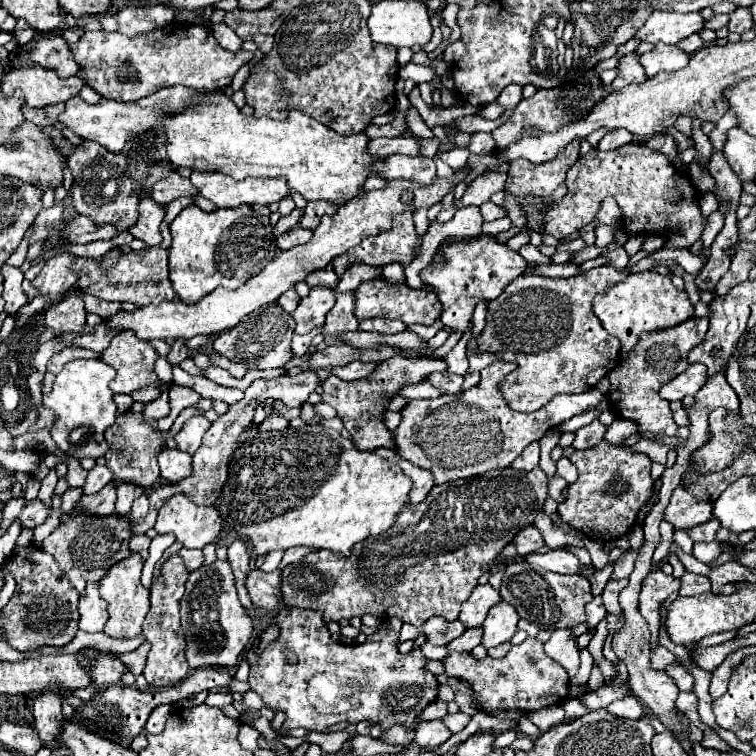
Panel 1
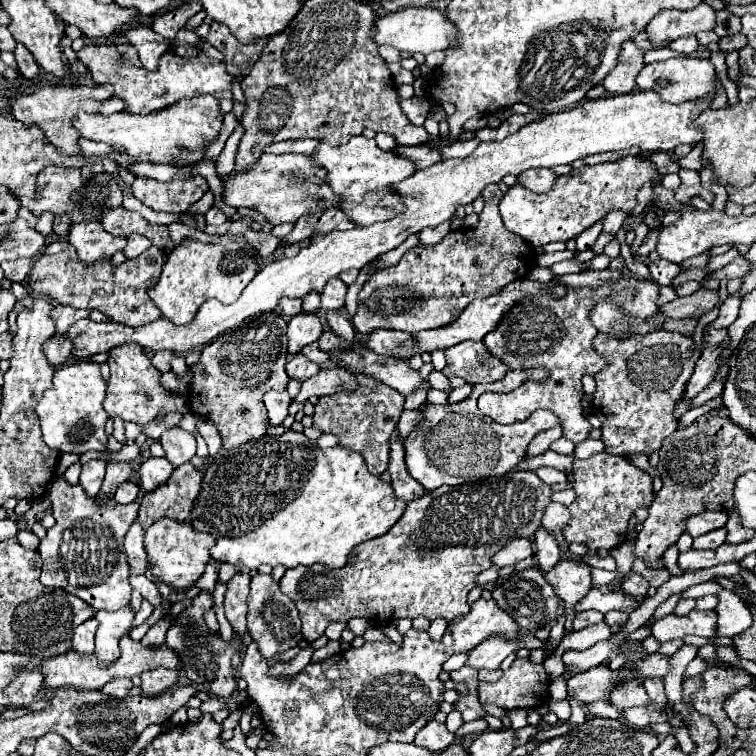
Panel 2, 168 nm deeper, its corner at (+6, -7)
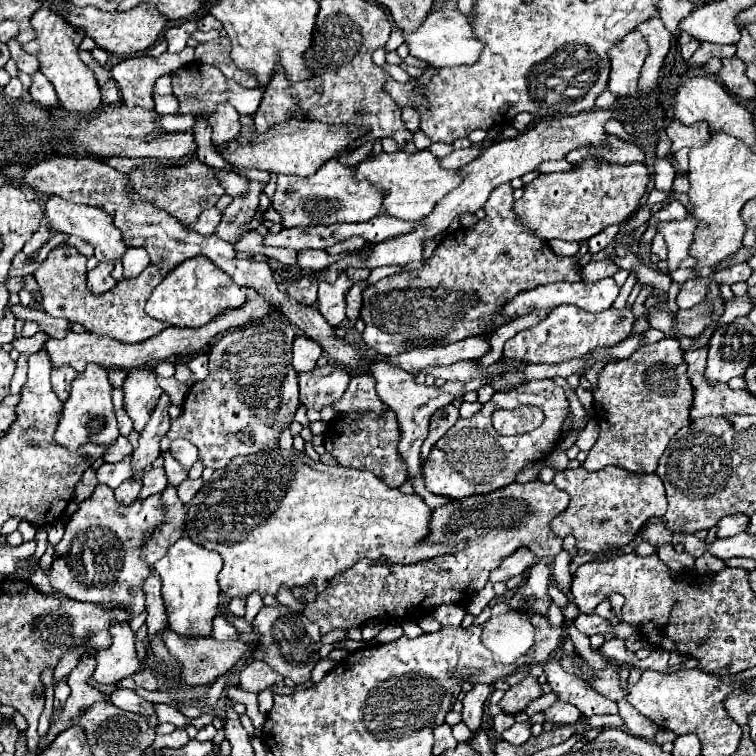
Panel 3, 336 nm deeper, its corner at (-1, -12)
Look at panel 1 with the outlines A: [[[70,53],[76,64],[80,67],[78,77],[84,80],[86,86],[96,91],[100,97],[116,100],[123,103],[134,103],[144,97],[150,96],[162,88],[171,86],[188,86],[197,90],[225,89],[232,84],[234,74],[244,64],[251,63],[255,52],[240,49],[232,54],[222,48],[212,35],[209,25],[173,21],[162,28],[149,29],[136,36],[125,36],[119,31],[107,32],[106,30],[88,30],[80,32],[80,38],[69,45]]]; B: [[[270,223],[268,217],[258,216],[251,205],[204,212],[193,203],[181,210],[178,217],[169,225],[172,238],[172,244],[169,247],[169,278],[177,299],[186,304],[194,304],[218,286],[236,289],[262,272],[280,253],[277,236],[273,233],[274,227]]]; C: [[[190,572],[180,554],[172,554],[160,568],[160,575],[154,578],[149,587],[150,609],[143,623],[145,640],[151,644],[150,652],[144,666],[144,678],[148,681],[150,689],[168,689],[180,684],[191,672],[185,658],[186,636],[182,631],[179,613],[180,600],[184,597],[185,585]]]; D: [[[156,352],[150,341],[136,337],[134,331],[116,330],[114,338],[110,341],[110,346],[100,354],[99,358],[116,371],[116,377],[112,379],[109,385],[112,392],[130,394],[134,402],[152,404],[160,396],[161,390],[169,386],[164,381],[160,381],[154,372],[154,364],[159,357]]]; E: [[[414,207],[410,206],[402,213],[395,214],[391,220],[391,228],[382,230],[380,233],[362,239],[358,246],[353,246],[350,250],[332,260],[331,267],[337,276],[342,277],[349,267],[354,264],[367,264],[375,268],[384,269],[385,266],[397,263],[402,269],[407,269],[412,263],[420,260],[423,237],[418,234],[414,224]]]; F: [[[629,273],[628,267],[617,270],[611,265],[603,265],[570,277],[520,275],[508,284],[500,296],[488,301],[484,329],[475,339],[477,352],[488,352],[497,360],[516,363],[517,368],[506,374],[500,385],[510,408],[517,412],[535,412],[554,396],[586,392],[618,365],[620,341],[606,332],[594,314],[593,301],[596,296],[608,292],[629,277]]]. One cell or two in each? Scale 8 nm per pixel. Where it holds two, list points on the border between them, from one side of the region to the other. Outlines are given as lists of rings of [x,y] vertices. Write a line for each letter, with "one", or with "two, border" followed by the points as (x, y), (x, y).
A: one
B: one
C: one
D: two, border (160, 390), (156, 386), (149, 384), (134, 390), (130, 394)
E: one
F: one

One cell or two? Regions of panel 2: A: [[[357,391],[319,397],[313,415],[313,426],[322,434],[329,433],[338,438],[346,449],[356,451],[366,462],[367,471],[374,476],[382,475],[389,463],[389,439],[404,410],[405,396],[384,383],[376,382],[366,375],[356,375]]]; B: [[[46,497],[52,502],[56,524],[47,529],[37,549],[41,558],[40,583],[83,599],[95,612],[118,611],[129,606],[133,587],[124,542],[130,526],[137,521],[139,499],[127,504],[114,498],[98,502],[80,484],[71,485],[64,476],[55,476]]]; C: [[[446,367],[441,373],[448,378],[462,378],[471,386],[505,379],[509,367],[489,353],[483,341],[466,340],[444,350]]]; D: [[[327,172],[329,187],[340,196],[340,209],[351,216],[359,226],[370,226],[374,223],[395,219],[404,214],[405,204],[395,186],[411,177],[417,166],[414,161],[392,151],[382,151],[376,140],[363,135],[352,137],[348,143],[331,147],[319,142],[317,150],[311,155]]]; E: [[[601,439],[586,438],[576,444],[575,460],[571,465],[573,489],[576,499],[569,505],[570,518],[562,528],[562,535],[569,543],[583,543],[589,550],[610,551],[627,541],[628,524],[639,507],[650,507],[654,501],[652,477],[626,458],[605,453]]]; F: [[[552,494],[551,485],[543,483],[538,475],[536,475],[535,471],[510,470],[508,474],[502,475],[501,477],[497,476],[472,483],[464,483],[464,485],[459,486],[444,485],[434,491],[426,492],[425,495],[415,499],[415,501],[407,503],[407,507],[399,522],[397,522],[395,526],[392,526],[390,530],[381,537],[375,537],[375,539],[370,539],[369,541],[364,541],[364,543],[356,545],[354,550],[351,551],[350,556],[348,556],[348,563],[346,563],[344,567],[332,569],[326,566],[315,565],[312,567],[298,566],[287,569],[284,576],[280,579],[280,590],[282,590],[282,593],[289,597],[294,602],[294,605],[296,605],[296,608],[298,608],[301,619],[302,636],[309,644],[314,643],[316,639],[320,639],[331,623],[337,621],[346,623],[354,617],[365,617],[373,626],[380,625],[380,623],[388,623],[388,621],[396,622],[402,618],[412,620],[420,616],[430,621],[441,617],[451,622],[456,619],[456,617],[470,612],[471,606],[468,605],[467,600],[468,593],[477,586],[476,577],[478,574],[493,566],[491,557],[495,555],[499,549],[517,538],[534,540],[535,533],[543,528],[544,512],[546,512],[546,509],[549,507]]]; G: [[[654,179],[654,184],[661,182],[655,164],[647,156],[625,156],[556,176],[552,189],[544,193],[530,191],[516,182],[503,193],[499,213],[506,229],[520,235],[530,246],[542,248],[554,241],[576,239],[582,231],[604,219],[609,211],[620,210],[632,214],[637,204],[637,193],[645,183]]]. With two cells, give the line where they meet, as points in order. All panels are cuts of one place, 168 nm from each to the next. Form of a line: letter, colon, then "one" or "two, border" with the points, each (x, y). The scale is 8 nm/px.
A: one
B: one
C: one
D: one
E: two, border (604, 452), (589, 456), (575, 459)
F: one
G: one

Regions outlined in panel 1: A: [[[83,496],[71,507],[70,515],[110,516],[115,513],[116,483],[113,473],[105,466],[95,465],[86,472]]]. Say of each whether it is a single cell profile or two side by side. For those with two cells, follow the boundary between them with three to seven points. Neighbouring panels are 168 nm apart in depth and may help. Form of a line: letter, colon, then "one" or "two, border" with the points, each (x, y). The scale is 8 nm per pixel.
A: two, border (112, 481), (110, 480), (93, 493), (83, 495)

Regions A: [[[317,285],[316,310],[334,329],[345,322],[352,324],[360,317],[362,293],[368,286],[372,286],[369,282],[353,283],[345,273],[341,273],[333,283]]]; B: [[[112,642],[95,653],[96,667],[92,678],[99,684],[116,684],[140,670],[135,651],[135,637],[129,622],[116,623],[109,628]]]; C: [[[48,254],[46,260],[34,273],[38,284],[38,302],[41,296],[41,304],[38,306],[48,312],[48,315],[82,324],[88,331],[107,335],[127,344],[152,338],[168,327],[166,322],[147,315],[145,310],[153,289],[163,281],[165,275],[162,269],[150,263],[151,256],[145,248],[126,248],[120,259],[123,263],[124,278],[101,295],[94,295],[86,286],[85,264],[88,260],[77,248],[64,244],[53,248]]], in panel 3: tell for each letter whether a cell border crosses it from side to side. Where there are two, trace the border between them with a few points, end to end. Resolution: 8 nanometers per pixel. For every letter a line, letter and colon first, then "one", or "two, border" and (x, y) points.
A: two, border (354, 283), (344, 295), (345, 318), (347, 321)
B: one
C: two, border (150, 263), (137, 275), (124, 278)

